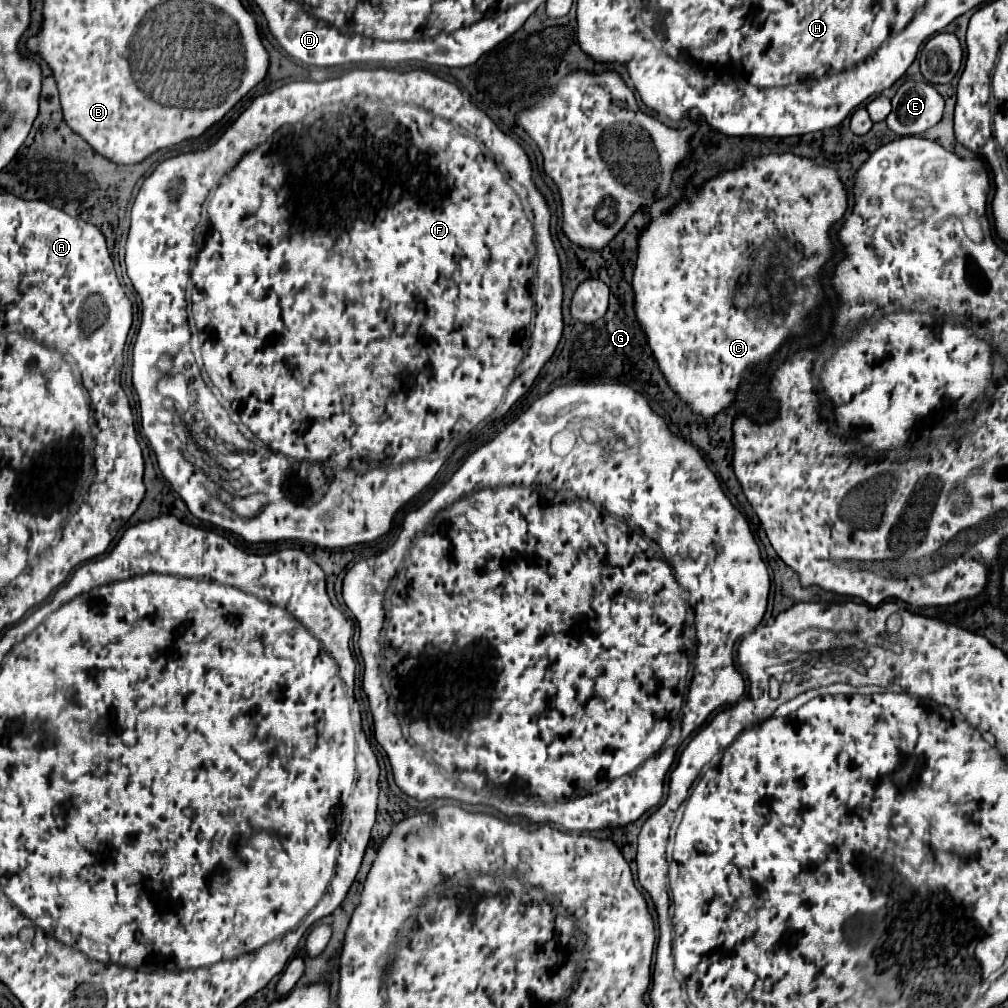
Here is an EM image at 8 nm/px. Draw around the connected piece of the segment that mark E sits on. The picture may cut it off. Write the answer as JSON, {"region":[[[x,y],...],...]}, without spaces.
{"region":[[[904,81],[892,99],[888,127],[900,137],[912,137],[934,127],[944,113],[944,97],[926,81]]]}

